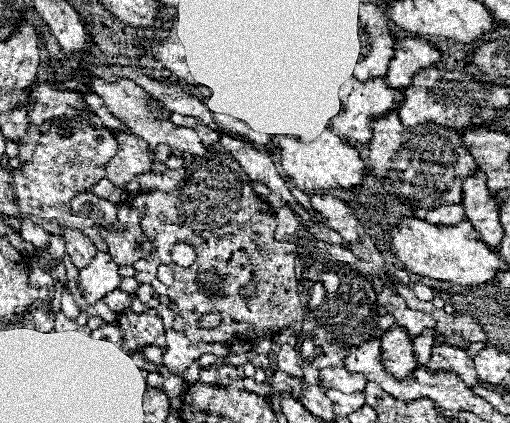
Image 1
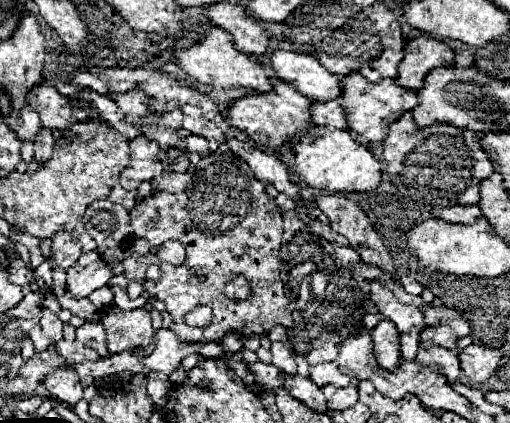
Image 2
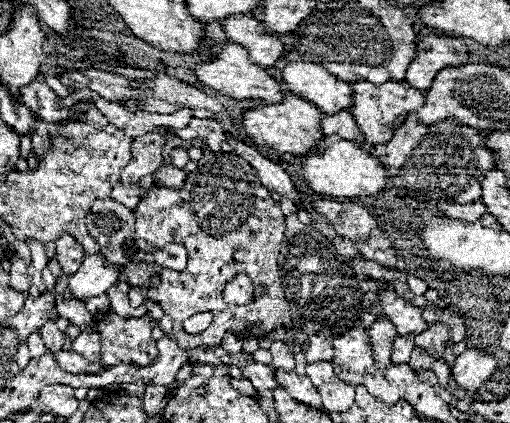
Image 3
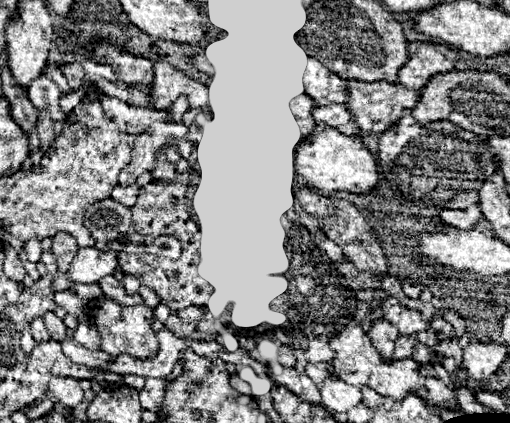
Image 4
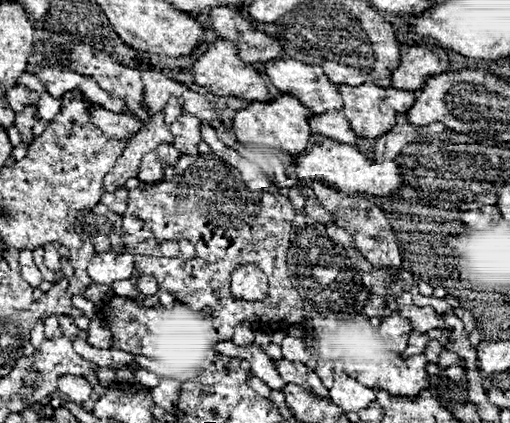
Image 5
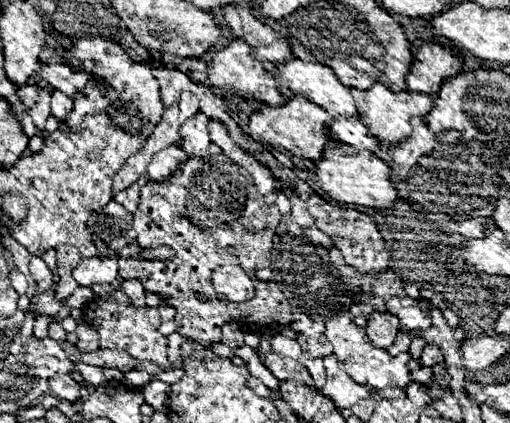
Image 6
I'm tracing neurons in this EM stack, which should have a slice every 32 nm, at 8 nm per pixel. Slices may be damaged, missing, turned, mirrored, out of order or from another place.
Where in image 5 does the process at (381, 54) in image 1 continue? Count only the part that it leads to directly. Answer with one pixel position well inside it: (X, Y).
(347, 36)

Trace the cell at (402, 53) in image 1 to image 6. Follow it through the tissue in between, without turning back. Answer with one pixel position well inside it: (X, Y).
(431, 68)

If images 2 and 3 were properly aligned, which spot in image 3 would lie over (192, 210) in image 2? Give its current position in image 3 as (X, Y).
(195, 209)

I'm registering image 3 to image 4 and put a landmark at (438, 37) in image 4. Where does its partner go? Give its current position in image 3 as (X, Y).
(452, 30)

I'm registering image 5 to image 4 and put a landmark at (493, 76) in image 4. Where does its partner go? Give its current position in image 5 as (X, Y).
(485, 77)

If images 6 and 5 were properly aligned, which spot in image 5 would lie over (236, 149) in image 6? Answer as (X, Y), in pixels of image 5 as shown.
(224, 147)

